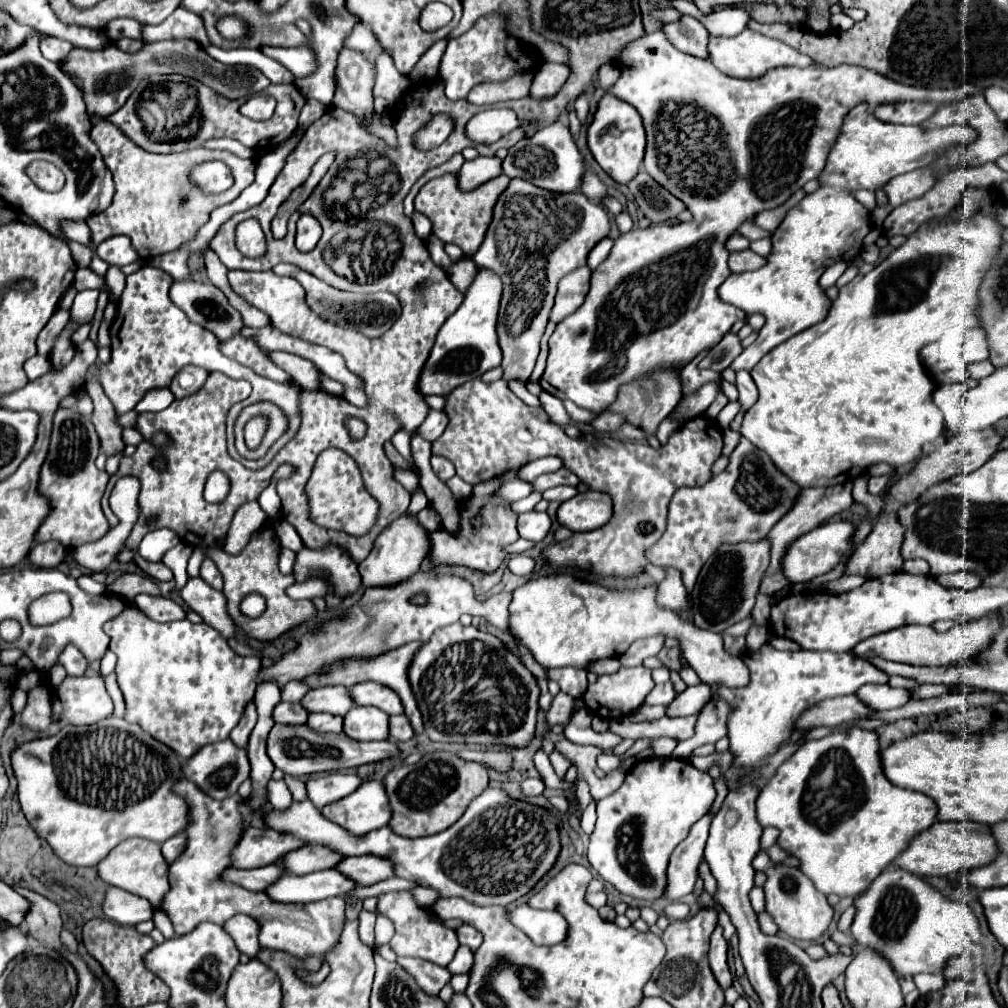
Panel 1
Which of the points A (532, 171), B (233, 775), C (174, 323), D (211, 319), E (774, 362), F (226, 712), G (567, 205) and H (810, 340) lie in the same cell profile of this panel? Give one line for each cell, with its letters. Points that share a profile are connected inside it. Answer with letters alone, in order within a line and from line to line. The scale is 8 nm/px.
A
B
C
D
E H
F
G

